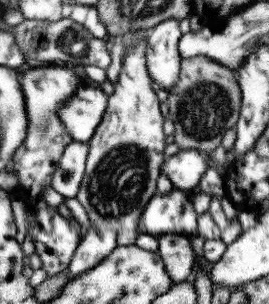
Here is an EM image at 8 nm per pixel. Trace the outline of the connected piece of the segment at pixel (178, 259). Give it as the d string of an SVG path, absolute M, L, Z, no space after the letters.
M165 233L156 238L157 252L171 283L188 280L198 262L190 247L190 236Z

